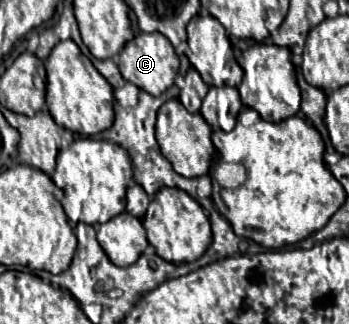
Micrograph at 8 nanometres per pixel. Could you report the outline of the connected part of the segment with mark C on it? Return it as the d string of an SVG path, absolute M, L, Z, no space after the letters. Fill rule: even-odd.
M141 33L133 41L129 41L121 51L119 71L125 81L131 81L139 89L147 91L149 95L161 95L169 89L179 71L179 57L173 51L173 45L161 33Z

